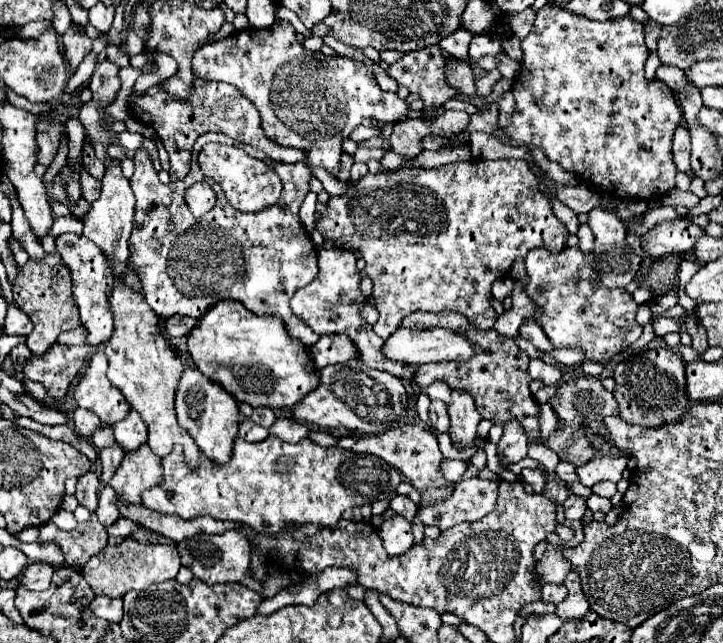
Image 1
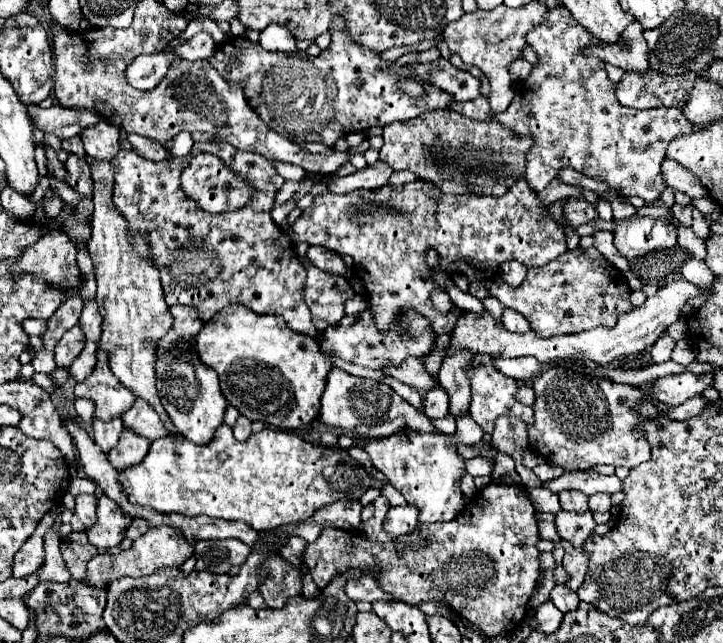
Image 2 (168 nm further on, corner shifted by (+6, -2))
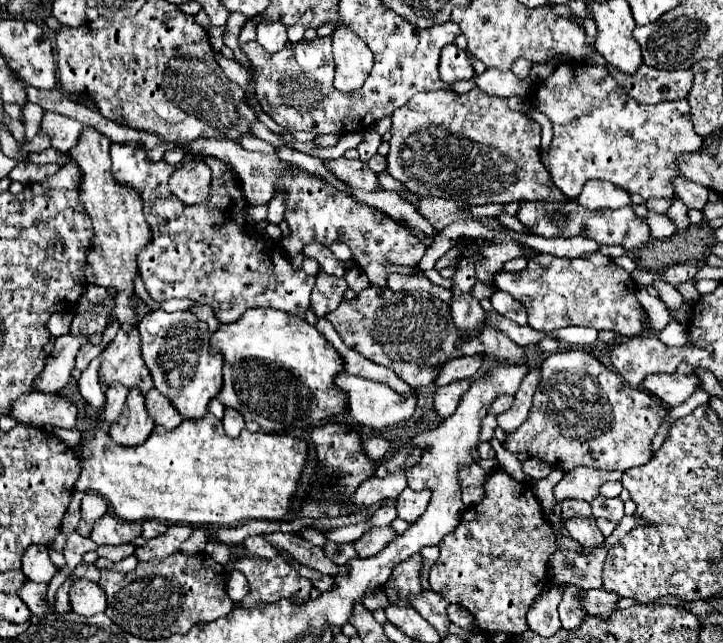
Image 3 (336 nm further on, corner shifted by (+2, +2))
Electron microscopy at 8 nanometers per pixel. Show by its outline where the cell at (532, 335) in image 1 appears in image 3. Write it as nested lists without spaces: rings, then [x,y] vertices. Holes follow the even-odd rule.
[[[497,291],[497,293],[491,297],[491,303],[493,303],[493,307],[495,307],[503,317],[515,321],[517,325],[527,325],[527,311],[525,311],[525,307],[521,307],[521,303],[517,303],[517,299],[513,299],[509,293]]]

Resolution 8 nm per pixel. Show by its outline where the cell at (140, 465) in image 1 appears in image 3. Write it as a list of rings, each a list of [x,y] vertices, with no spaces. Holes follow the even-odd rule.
[[[133,389],[127,395],[125,411],[121,413],[121,423],[109,429],[109,437],[121,447],[137,447],[149,439],[153,427],[155,423],[153,419],[149,419],[149,413],[145,411],[143,395]]]

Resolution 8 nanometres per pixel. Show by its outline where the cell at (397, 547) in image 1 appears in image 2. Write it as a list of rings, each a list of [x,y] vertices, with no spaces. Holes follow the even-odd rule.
[[[403,503],[401,507],[391,507],[387,511],[383,527],[397,539],[399,535],[411,533],[417,527],[417,513],[419,513],[417,507],[411,503]]]

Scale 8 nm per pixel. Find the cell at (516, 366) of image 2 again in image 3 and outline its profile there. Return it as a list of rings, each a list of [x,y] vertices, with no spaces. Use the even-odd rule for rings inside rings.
[[[379,287],[363,289],[353,301],[341,301],[337,311],[331,311],[327,319],[333,323],[347,347],[355,349],[373,363],[393,369],[411,387],[425,387],[437,377],[437,367],[449,359],[463,355],[487,355],[499,359],[501,363],[523,365],[527,363],[527,353],[523,347],[515,345],[499,329],[483,325],[483,331],[471,339],[461,341],[451,319],[449,305],[441,299],[433,299],[429,293],[421,291],[381,291]]]

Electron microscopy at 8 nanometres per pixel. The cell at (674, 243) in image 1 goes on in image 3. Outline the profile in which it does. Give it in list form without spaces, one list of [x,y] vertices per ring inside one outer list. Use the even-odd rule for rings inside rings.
[[[529,201],[523,203],[517,217],[523,225],[527,225],[535,235],[543,237],[571,237],[571,235],[585,235],[595,239],[599,245],[621,245],[625,251],[637,249],[651,239],[651,231],[645,219],[637,217],[629,205],[619,209],[603,209],[603,211],[589,211],[581,207],[577,201],[561,201],[561,203],[537,203]]]

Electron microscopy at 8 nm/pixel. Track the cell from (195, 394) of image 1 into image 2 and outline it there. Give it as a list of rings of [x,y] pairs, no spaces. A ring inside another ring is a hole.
[[[169,329],[161,343],[157,343],[155,371],[159,399],[177,431],[193,443],[209,443],[217,427],[223,423],[227,401],[221,395],[217,373],[211,367],[205,367],[205,363],[201,363],[195,349],[195,339],[179,337],[173,329]]]

